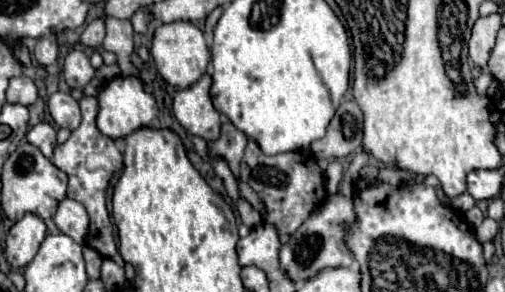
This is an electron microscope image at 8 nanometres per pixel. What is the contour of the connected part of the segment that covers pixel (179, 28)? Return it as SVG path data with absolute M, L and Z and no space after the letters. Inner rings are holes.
M174 21L168 25L160 25L154 33L150 53L154 57L158 73L164 77L166 83L170 83L176 89L190 87L190 83L196 83L208 71L208 63L210 63L210 51L206 47L204 35L190 21Z

